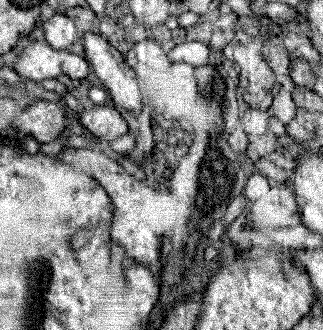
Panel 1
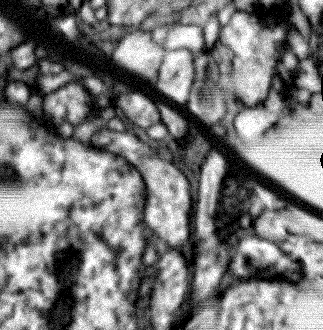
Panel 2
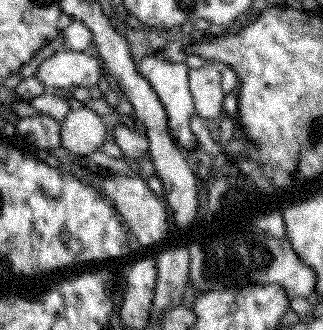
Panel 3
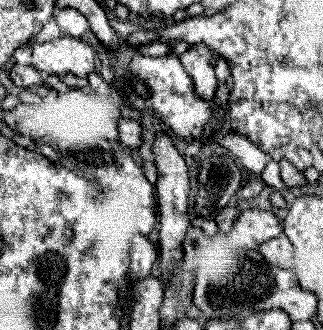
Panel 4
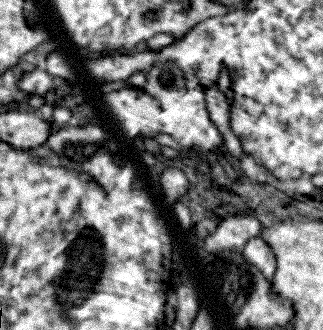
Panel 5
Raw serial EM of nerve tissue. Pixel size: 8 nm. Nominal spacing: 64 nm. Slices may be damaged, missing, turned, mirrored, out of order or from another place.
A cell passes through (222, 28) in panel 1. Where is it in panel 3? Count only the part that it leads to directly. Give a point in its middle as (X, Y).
(229, 79)

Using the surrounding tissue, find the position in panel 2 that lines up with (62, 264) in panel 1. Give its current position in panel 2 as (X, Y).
(91, 254)

